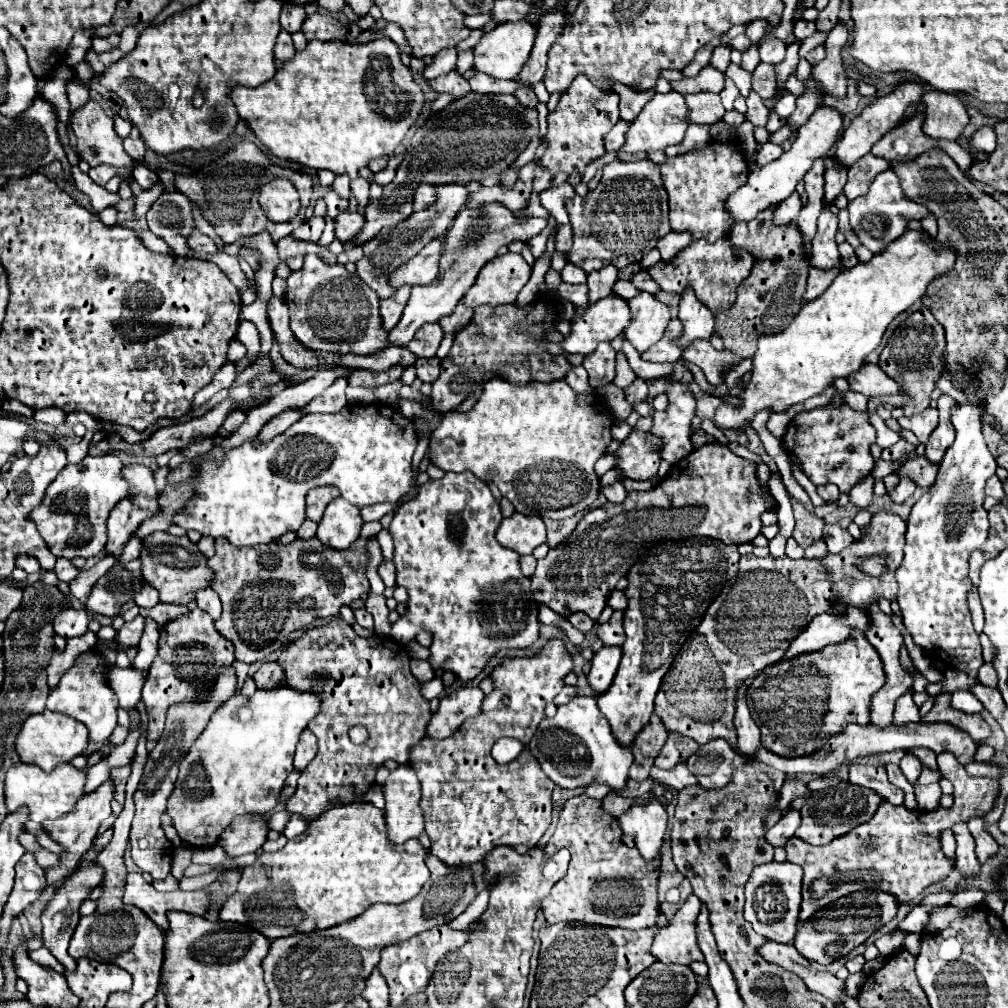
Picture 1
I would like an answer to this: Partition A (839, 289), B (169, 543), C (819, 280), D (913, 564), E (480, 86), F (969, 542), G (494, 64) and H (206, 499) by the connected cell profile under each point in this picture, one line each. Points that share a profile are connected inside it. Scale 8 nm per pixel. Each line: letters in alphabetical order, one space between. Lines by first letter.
A
B
C
D F
E
G
H

